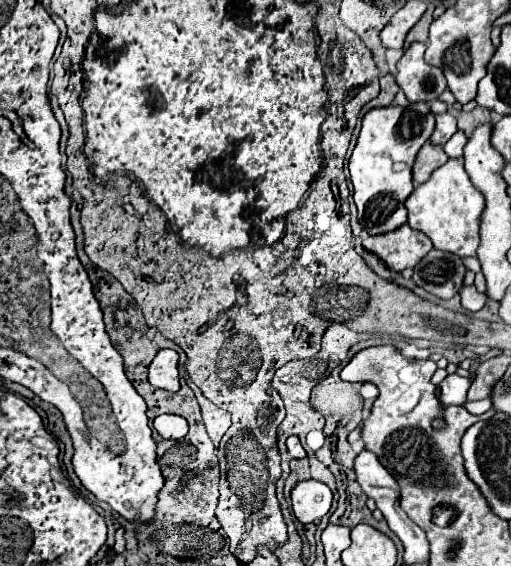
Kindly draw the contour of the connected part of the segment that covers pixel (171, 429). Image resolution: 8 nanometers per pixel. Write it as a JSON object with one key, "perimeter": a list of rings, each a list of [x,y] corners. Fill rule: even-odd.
{"perimeter":[[[159,415],[153,419],[153,427],[163,439],[183,439],[187,435],[187,421],[181,415]]]}

